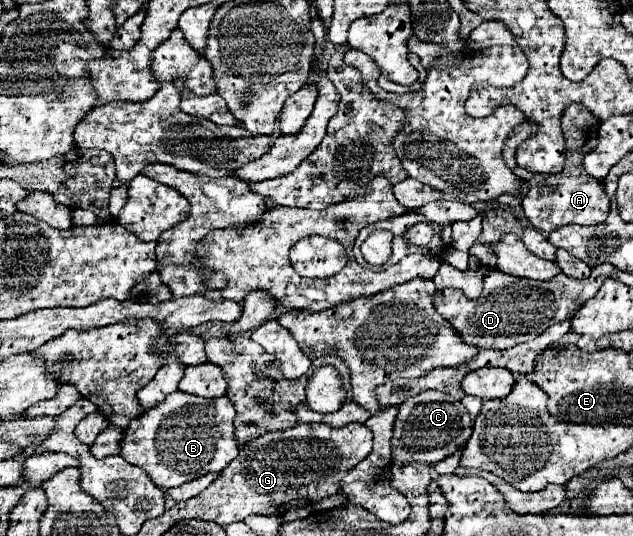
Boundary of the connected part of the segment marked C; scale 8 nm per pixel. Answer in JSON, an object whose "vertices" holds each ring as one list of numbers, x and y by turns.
{"vertices":[[426,390,398,406,398,416,394,420,392,434,392,464,424,462,436,464,450,456,458,446,466,444,472,434,472,420,466,408,454,400,450,394,438,390]]}

